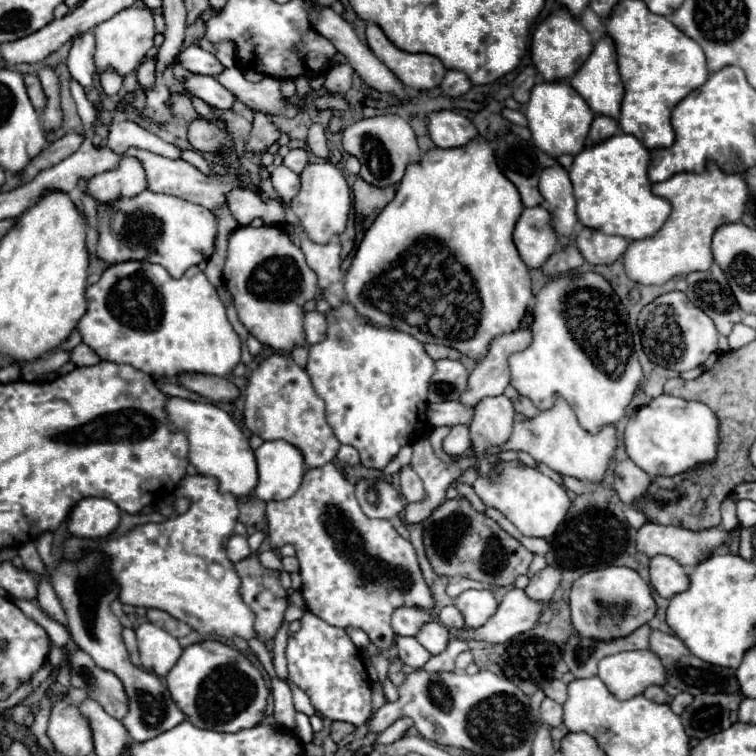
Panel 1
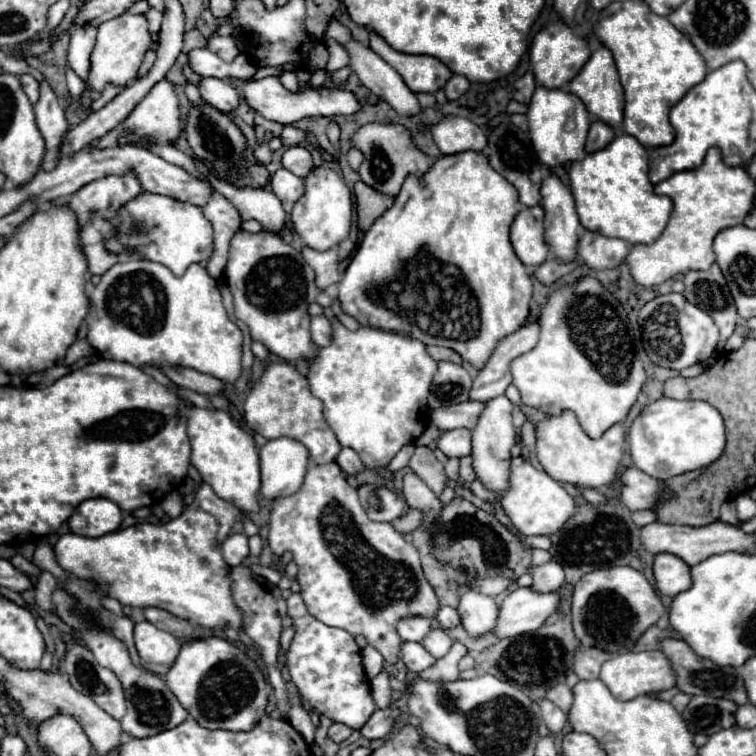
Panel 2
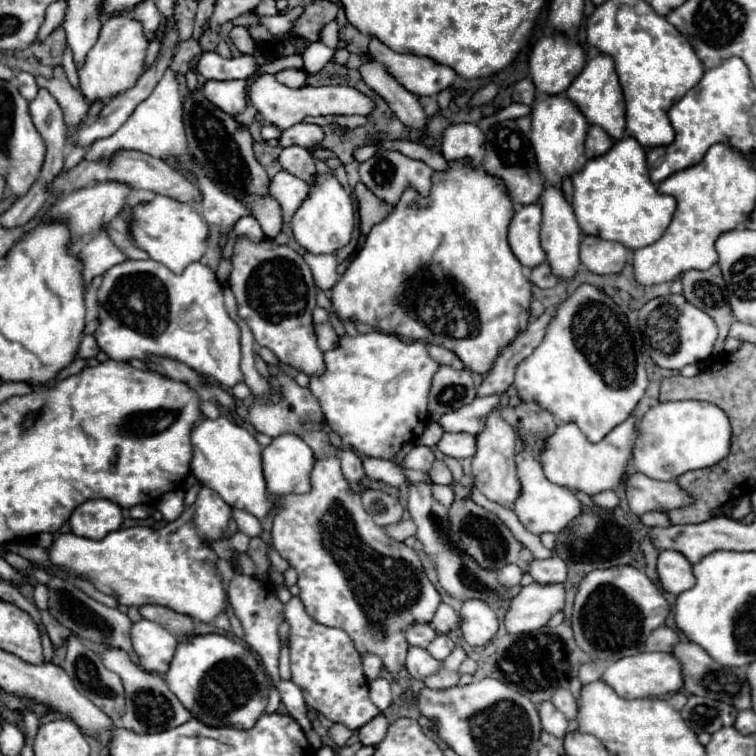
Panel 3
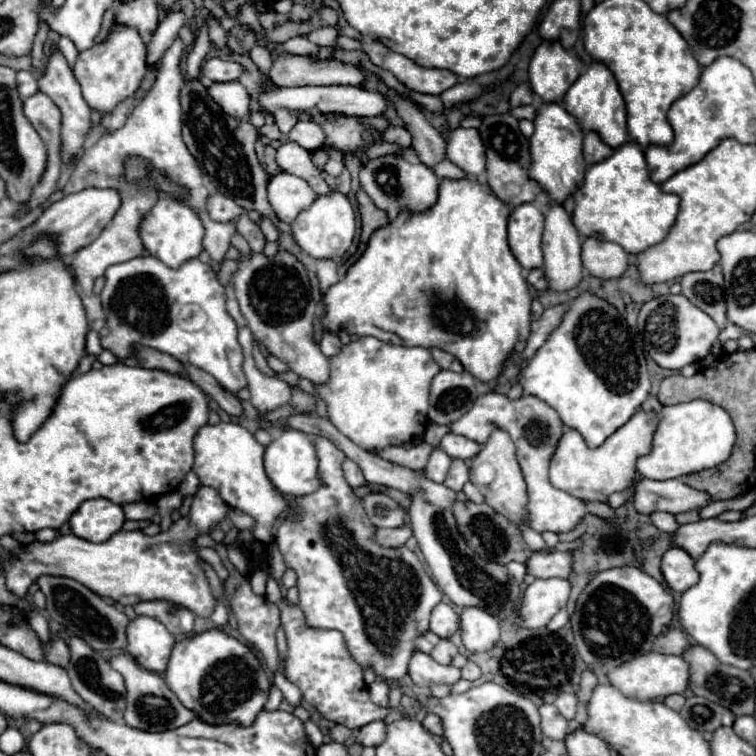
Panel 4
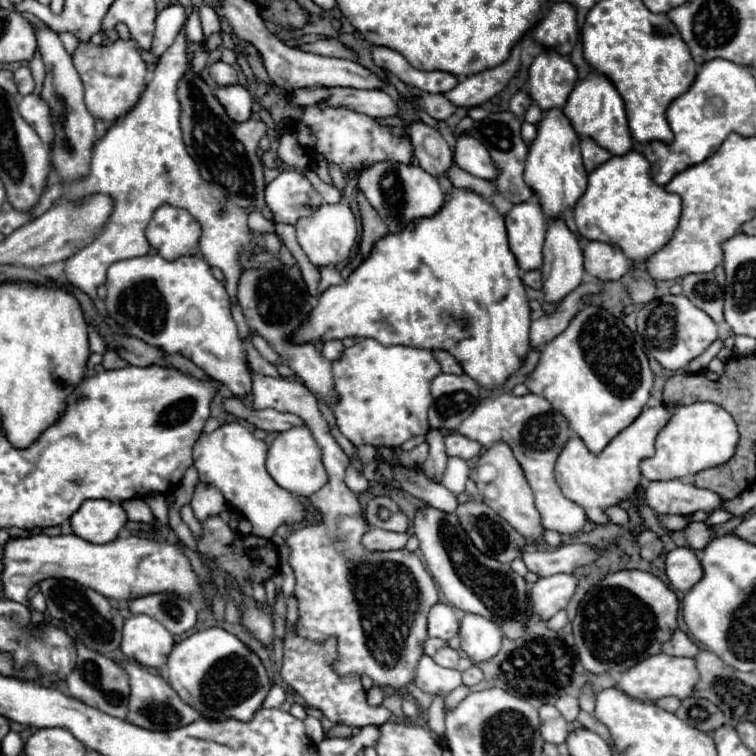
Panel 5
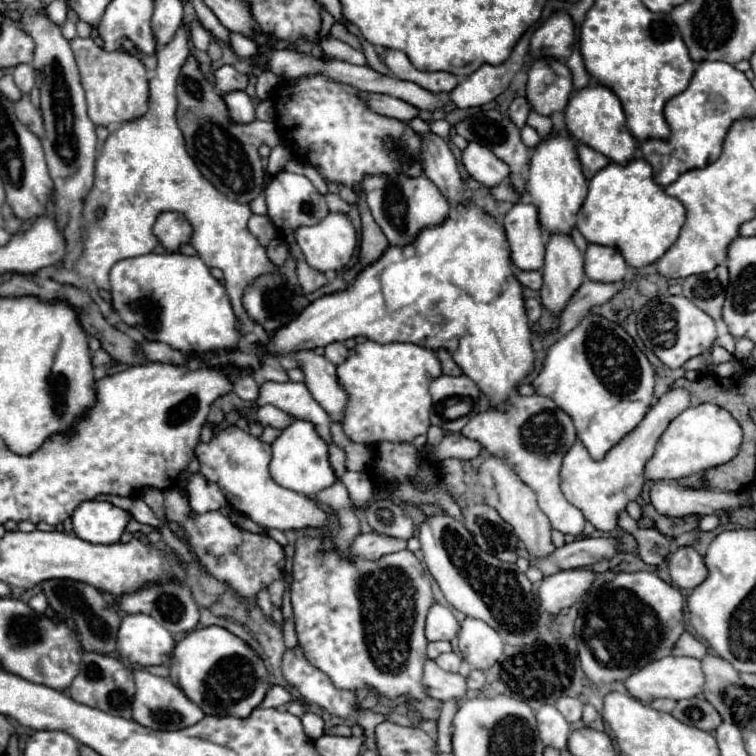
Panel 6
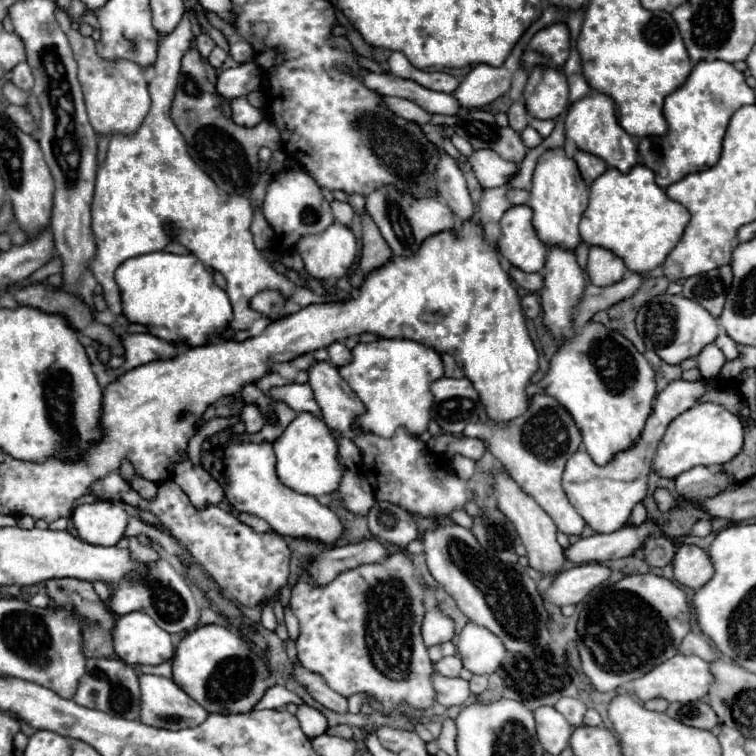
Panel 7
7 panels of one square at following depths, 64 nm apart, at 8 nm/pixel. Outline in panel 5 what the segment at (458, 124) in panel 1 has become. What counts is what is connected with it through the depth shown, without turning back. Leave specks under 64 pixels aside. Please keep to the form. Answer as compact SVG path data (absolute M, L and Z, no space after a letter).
M472 136L458 138L456 150L454 150L454 164L460 166L462 170L470 172L472 176L484 178L484 180L494 180L500 174L500 170L494 166L494 162L490 162L490 154L488 154L486 146L482 146Z

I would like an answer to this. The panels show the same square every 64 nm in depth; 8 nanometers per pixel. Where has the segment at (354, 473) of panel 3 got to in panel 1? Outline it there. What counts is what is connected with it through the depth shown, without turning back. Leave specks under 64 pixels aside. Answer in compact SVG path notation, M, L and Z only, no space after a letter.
M342 446L336 458L338 458L338 462L340 462L342 466L358 466L358 464L360 464L358 452L356 452L356 448L352 448L352 446Z

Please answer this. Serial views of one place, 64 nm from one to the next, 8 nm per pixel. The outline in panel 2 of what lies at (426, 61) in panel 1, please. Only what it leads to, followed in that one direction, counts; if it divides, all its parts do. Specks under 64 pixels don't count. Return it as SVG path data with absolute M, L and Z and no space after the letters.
M370 32L370 48L398 72L406 86L416 94L434 94L454 76L438 58L396 52L374 32Z

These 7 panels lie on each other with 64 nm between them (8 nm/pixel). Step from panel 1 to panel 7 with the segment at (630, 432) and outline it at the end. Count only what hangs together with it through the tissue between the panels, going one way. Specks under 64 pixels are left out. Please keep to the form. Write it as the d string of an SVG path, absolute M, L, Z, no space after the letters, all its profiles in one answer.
M702 402L674 418L658 444L654 470L664 478L676 478L694 466L722 466L730 462L744 446L742 420L720 404Z

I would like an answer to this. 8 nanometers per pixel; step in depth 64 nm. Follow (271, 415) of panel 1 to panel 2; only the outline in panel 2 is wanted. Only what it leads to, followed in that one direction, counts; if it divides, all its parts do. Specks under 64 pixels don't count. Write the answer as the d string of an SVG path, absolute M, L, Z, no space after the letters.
M272 362L270 366L266 366L262 378L254 382L248 392L244 412L248 428L252 428L268 440L280 436L300 440L310 450L310 460L316 464L336 460L338 450L342 450L340 442L334 438L334 432L326 426L326 420L322 416L322 402L312 396L308 380L302 378L296 372L296 368L288 362Z

